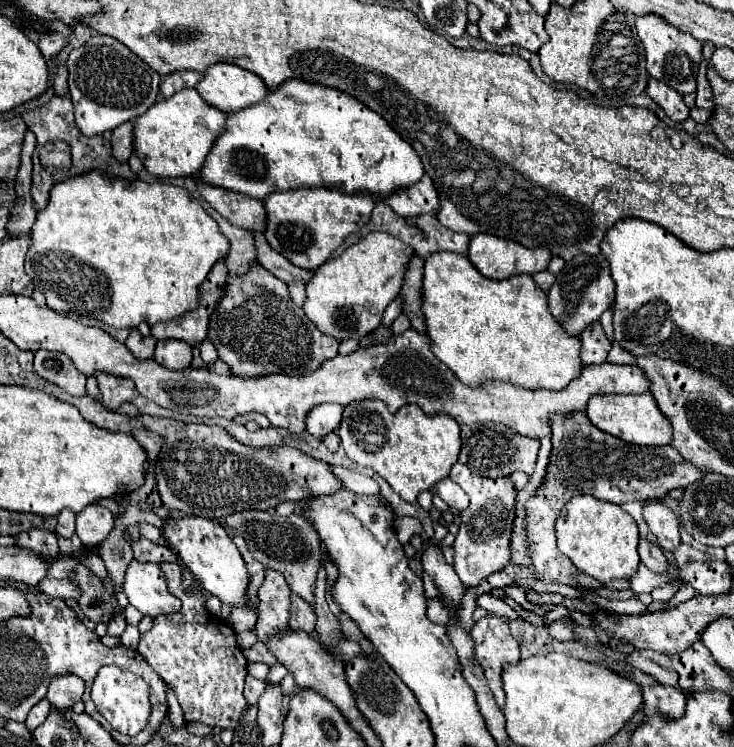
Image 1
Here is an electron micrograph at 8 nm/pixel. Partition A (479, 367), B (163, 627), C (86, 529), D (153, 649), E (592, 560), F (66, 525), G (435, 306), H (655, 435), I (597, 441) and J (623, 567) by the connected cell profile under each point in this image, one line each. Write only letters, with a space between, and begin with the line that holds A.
A G
B D
C
E J
F
H
I

